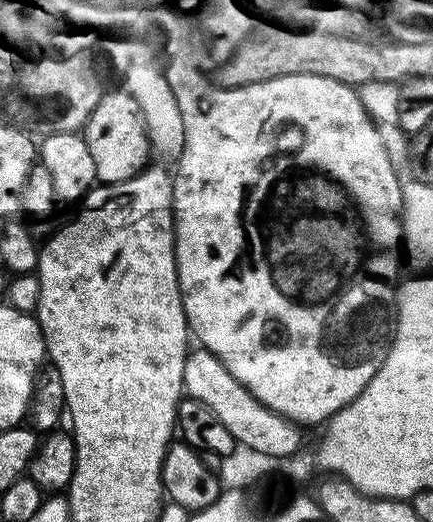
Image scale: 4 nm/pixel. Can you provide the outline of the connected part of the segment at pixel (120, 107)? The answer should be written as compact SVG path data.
M127 89L108 90L93 109L87 119L87 126L82 128L83 140L89 145L93 157L93 167L97 169L97 180L100 184L124 183L148 166L147 154L153 148L147 138L147 122L137 105L134 94Z

